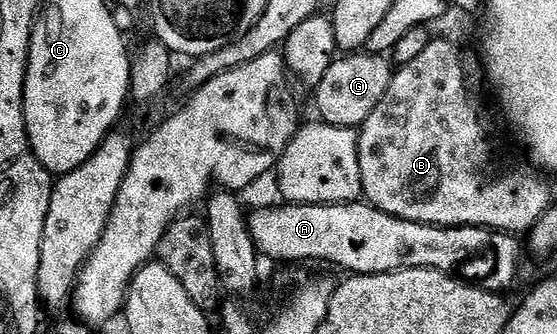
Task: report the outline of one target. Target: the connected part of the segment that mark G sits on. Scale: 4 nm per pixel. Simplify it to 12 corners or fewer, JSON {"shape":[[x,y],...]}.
{"shape":[[392,58],[332,60],[313,89],[318,120],[358,130],[384,104]]}

